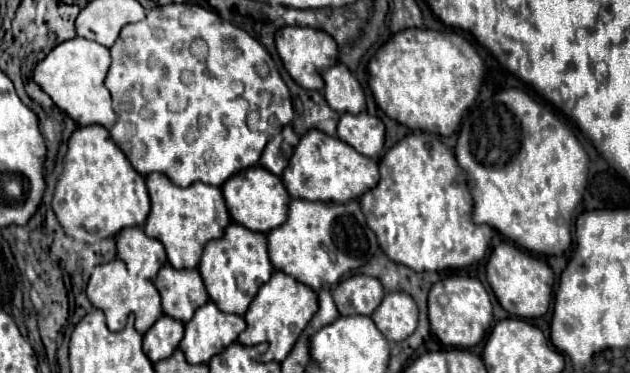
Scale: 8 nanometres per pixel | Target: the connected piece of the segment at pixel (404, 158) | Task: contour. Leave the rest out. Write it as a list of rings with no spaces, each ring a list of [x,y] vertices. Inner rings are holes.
[[[411,133],[385,153],[379,171],[379,185],[367,191],[359,203],[383,253],[391,261],[421,273],[469,267],[487,255],[493,229],[473,223],[473,197],[465,171],[459,169],[453,151],[435,135]]]

